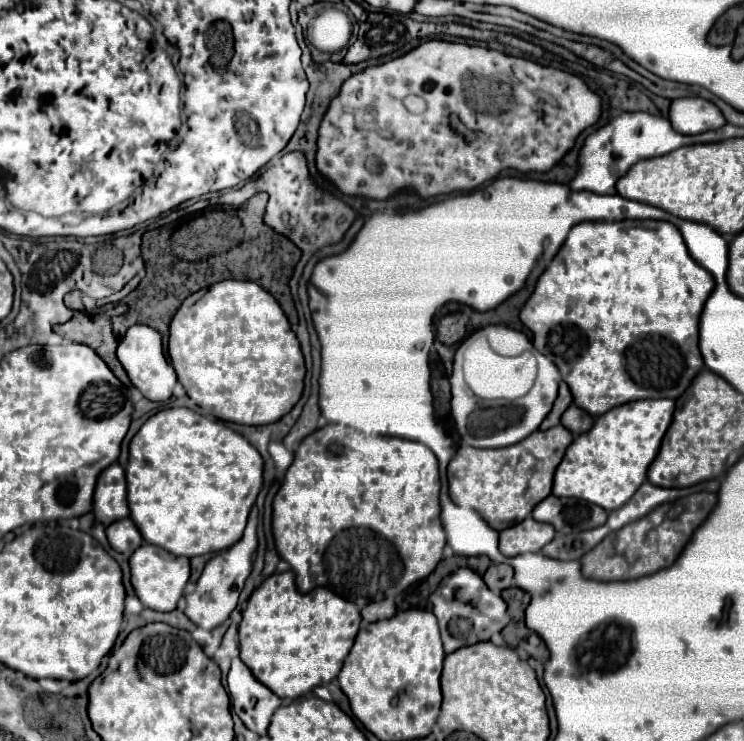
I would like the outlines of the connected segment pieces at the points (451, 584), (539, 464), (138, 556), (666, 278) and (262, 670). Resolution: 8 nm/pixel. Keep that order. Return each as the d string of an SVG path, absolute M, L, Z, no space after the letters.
M468 567L458 569L456 573L444 577L440 587L432 593L430 601L434 605L432 611L438 617L446 653L454 653L460 647L474 645L480 641L490 641L490 637L494 633L500 633L510 621L510 617L506 613L504 599L500 595L492 593L486 587L486 583L482 581L482 577Z
M558 425L548 431L536 431L514 447L472 449L462 445L448 467L450 499L460 507L478 511L492 529L504 531L526 519L532 509L552 493L554 471L572 441L574 435Z
M144 543L132 557L130 557L130 569L132 569L132 585L138 595L138 599L154 611L174 611L178 607L180 597L184 595L184 587L190 579L190 559L188 557L176 557L156 545Z
M626 219L626 221L612 221L612 223L590 221L590 223L578 223L576 227L570 229L562 249L552 259L550 267L542 273L532 297L526 301L524 309L520 311L520 319L534 333L534 339L532 339L534 347L542 355L552 359L554 365L558 365L562 379L566 381L566 385L572 391L574 403L578 407L582 407L584 411L590 411L590 415L600 417L600 415L604 415L606 411L610 411L618 405L638 401L638 399L658 399L658 397L678 399L688 389L692 379L704 367L704 361L702 361L702 355L700 355L700 349L698 349L698 325L700 325L700 313L702 313L704 303L706 303L708 295L712 293L712 289L714 289L714 277L690 257L680 231L672 223L668 223L668 221L648 221L648 219L646 221Z
M288 571L274 573L250 595L248 607L242 613L240 659L250 667L254 677L260 683L264 683L270 691L274 691L278 697L298 699L310 693L314 687L328 685L332 679L338 677L342 663L354 645L360 621L360 609L354 603L334 595L330 589L318 587L310 593L300 593L296 589L294 577L288 577Z

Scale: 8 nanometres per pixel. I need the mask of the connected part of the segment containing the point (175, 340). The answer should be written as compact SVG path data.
M228 279L190 295L172 317L168 355L188 397L200 409L210 411L222 421L240 425L276 423L286 413L290 413L304 391L306 365L296 333L290 329L284 311L278 309L278 301L252 281Z

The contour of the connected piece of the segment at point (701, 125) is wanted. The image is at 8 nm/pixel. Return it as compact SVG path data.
M686 97L672 101L670 123L682 135L698 135L708 129L724 127L726 119L712 101L702 97Z

